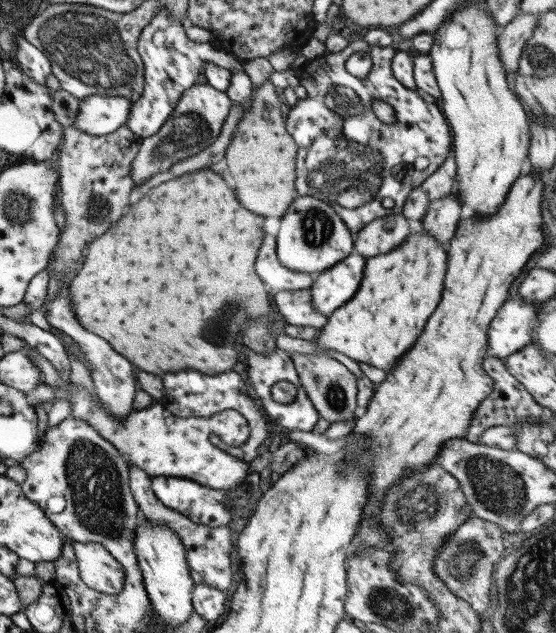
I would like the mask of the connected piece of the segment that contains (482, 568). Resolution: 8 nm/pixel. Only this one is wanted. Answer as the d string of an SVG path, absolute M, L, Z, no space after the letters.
M473 512L453 533L445 537L436 554L432 556L431 569L434 576L456 598L469 604L480 616L489 608L489 588L494 564L503 556L503 538L506 534L499 525L483 520Z

